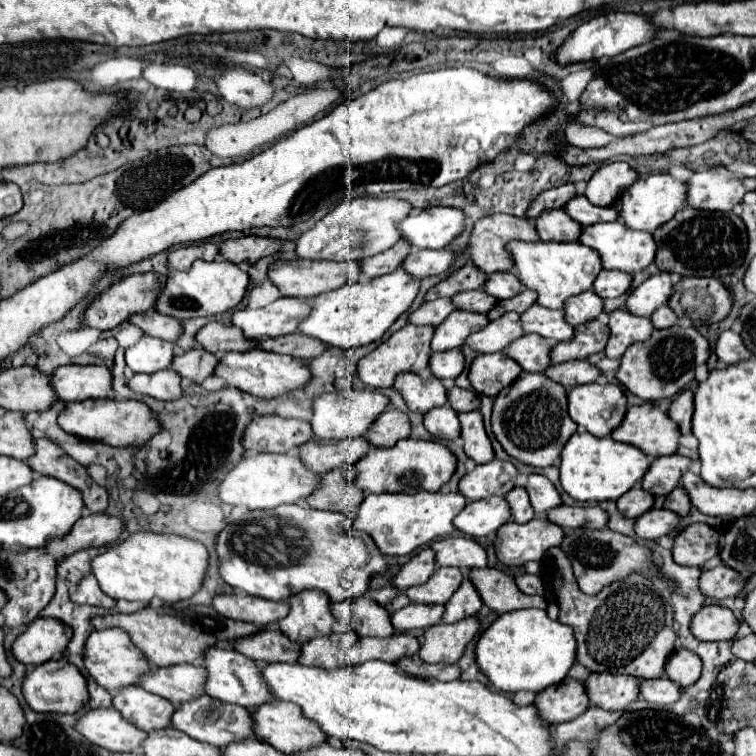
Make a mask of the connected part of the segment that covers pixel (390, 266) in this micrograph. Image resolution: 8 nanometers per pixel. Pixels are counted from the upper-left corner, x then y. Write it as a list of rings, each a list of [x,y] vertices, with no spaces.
[[[399,240],[389,250],[361,260],[361,270],[369,278],[377,278],[377,276],[389,274],[389,272],[401,268],[401,262],[403,262],[403,258],[409,256],[409,252],[411,252],[411,244],[407,244],[407,240]]]

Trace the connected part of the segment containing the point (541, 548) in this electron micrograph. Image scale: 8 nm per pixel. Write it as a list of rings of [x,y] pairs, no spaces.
[[[533,518],[527,524],[507,522],[497,532],[497,558],[511,568],[517,568],[529,560],[543,560],[549,548],[559,546],[563,536],[563,528],[551,524],[547,518]]]

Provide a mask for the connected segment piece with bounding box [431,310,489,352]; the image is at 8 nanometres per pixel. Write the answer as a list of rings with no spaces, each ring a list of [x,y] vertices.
[[[455,310],[453,314],[447,316],[447,320],[443,324],[437,326],[435,336],[431,340],[431,350],[439,352],[439,350],[459,348],[459,346],[465,344],[465,340],[467,340],[469,334],[479,332],[487,324],[489,324],[487,314]]]

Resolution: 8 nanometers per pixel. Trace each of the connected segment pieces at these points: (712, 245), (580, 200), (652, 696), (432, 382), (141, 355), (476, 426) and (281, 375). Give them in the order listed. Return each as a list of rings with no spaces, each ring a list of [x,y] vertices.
[[[687,206],[677,212],[673,220],[659,226],[653,236],[657,242],[657,268],[681,276],[721,278],[737,270],[747,254],[747,228],[743,220],[733,212],[711,212]]]
[[[575,196],[573,200],[567,202],[565,210],[573,220],[577,220],[581,226],[587,224],[599,224],[599,222],[613,222],[619,220],[619,212],[615,206],[595,206],[591,204],[585,196]]]
[[[667,676],[655,680],[641,680],[641,698],[657,704],[673,704],[681,696],[681,688],[675,686]]]
[[[403,372],[395,380],[395,388],[403,394],[407,406],[415,412],[427,414],[435,406],[447,404],[447,388],[437,376],[419,376]]]
[[[143,336],[135,346],[125,350],[127,366],[133,372],[145,372],[145,374],[169,368],[173,356],[175,356],[175,342],[159,340],[153,336]]]
[[[479,410],[459,414],[461,438],[465,440],[465,454],[477,464],[487,464],[495,458],[491,440],[483,428],[483,416]]]
[[[261,348],[251,350],[251,352],[227,352],[219,360],[215,374],[225,378],[227,386],[239,388],[251,396],[267,398],[267,400],[277,398],[277,396],[285,396],[293,390],[299,390],[311,380],[311,370],[307,368],[307,364],[301,358],[275,354],[275,352],[267,352]]]

